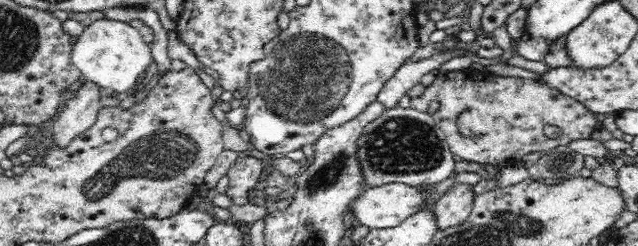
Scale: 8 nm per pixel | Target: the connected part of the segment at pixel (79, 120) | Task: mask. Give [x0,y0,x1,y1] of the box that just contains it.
[51,81,101,149]

